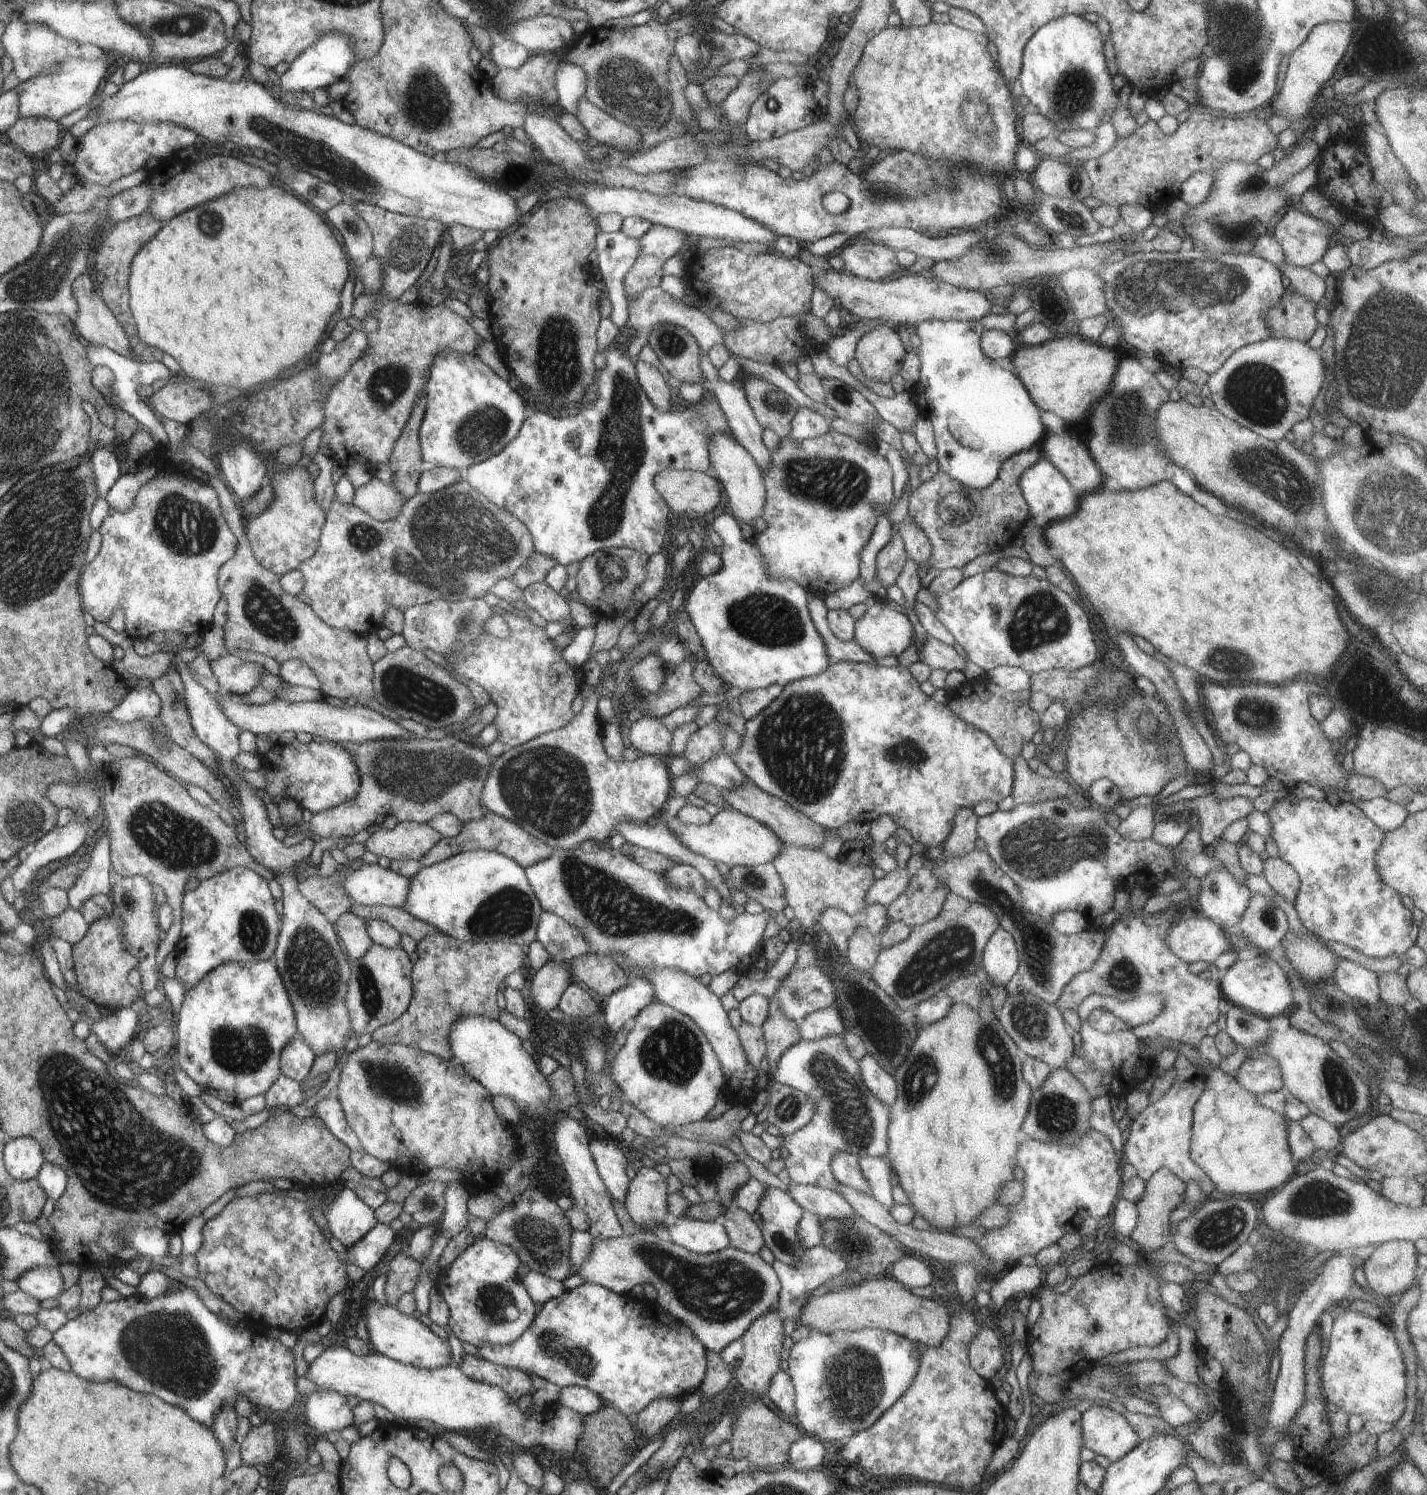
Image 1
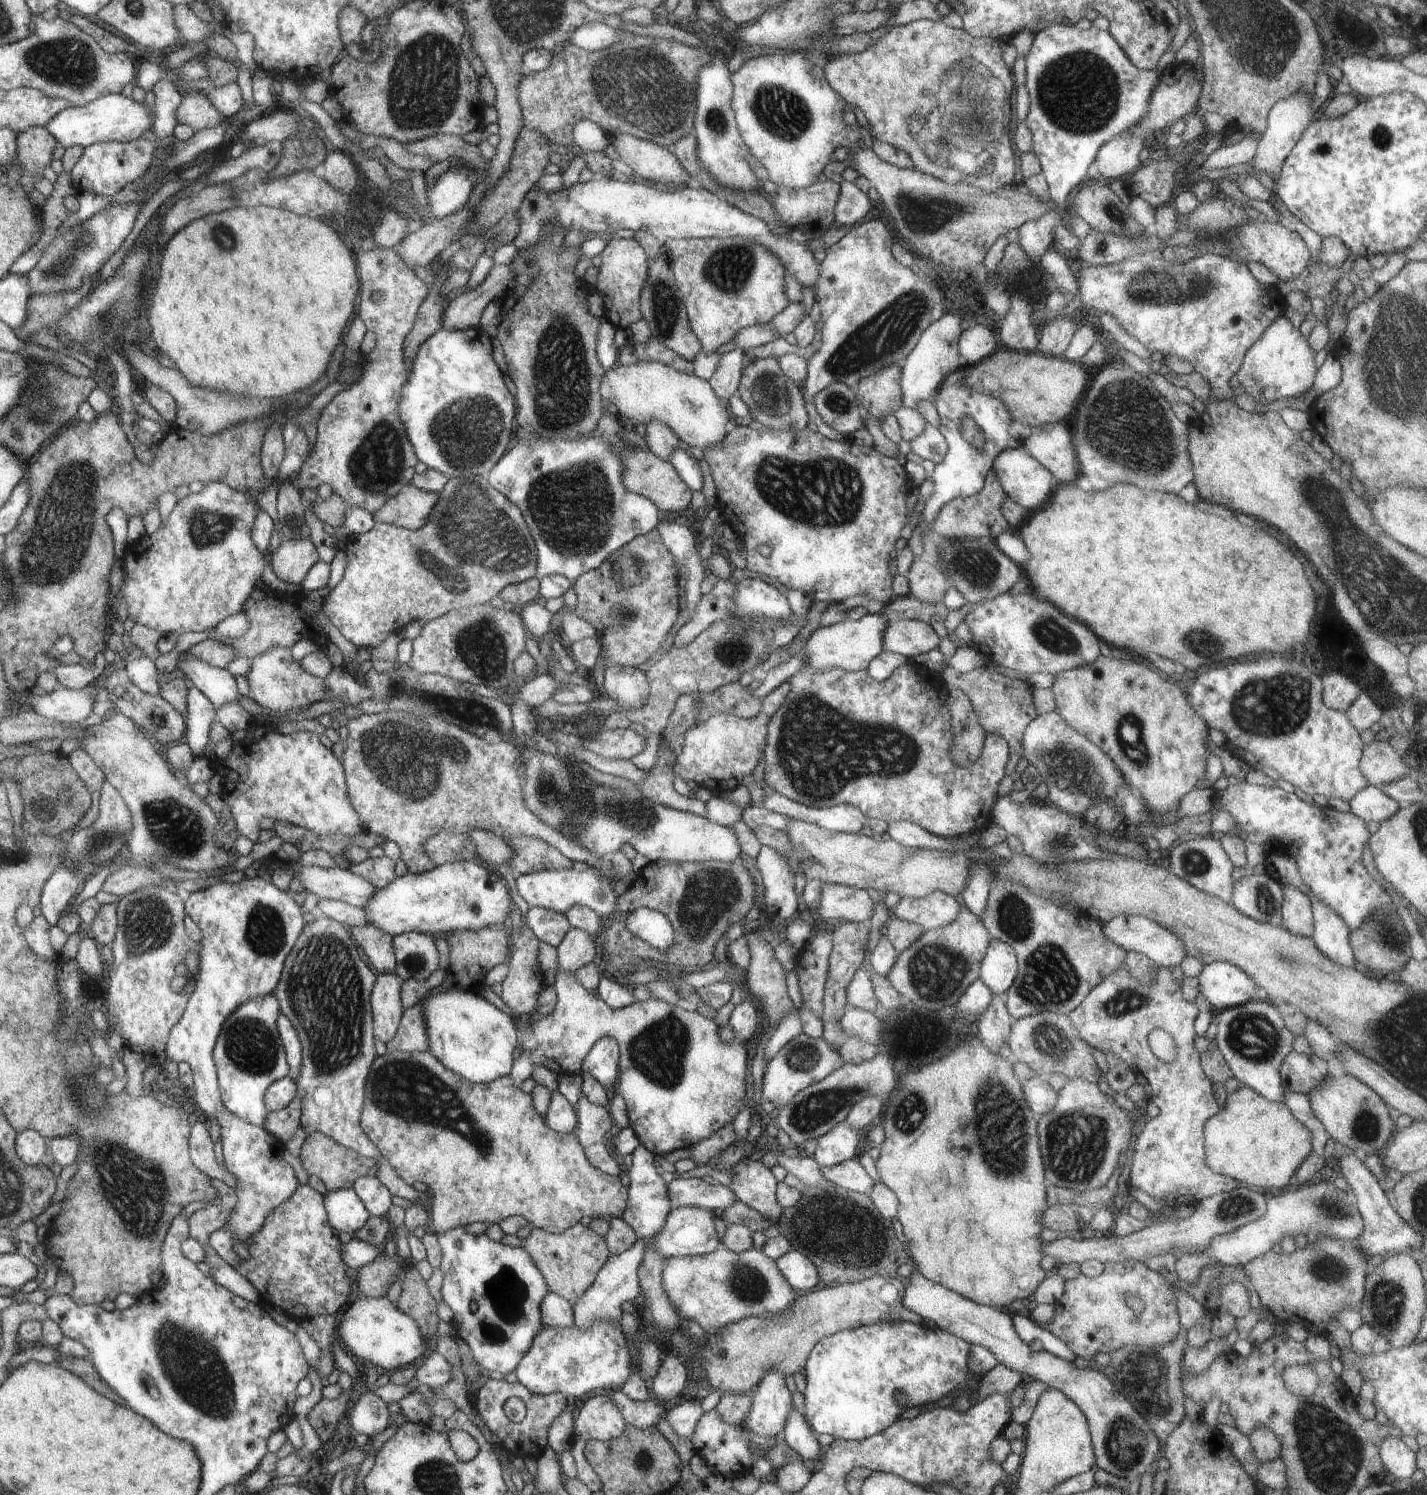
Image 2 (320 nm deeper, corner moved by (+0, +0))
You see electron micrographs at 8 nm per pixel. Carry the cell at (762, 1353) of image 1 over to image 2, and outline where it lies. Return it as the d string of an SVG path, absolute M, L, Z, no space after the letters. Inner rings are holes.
M770 1369L753 1390L751 1397L752 1406L742 1424L744 1430L767 1439L780 1437L794 1408L784 1374Z

